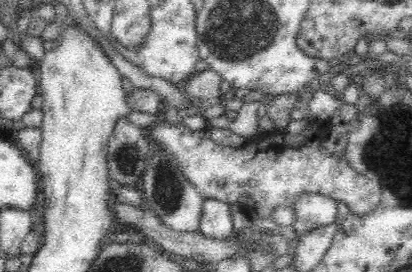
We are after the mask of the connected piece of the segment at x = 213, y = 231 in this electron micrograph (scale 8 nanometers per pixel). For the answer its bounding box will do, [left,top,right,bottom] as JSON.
[198,198,235,240]

